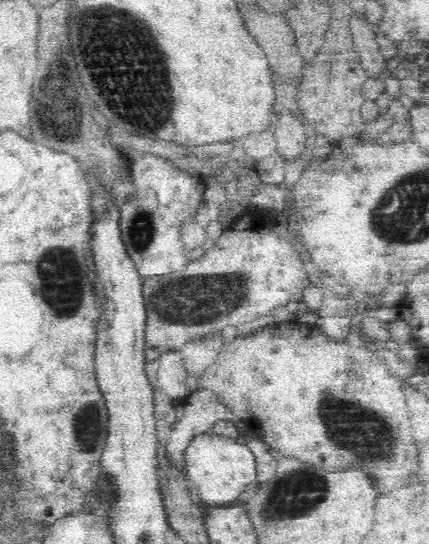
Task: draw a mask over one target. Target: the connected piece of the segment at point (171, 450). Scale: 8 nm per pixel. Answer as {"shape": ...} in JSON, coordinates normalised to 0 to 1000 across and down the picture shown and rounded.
{"shape":[[[462,715],[450,719],[438,726],[438,743],[420,752],[417,768],[408,778],[401,779],[401,789],[389,807],[389,816],[385,816],[385,836],[382,842],[392,846],[392,853],[401,857],[408,864],[424,868],[427,873],[434,871],[431,864],[431,829],[452,801],[459,798],[473,798],[487,790],[508,772],[541,772],[555,789],[562,805],[566,803],[571,790],[580,783],[564,772],[543,761],[536,750],[529,750],[508,730],[492,717]]]}

